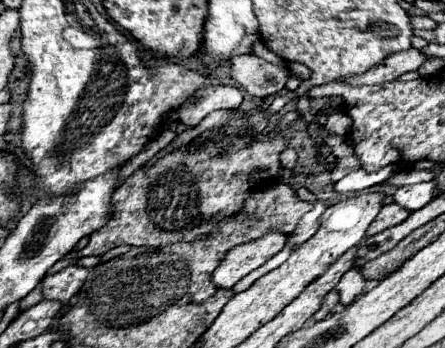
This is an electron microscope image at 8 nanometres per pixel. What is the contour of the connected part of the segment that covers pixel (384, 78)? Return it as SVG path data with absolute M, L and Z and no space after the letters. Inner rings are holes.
M409 48L397 54L391 54L377 70L369 70L369 74L361 74L361 78L345 78L345 82L351 82L353 86L363 86L363 84L383 84L389 80L397 80L405 72L419 70L421 64L429 60L421 50Z

